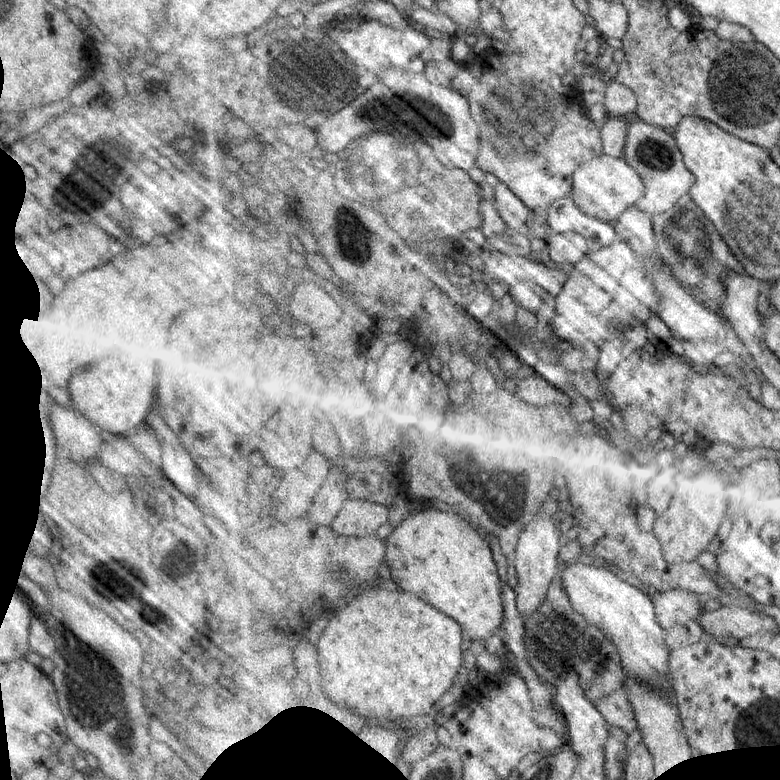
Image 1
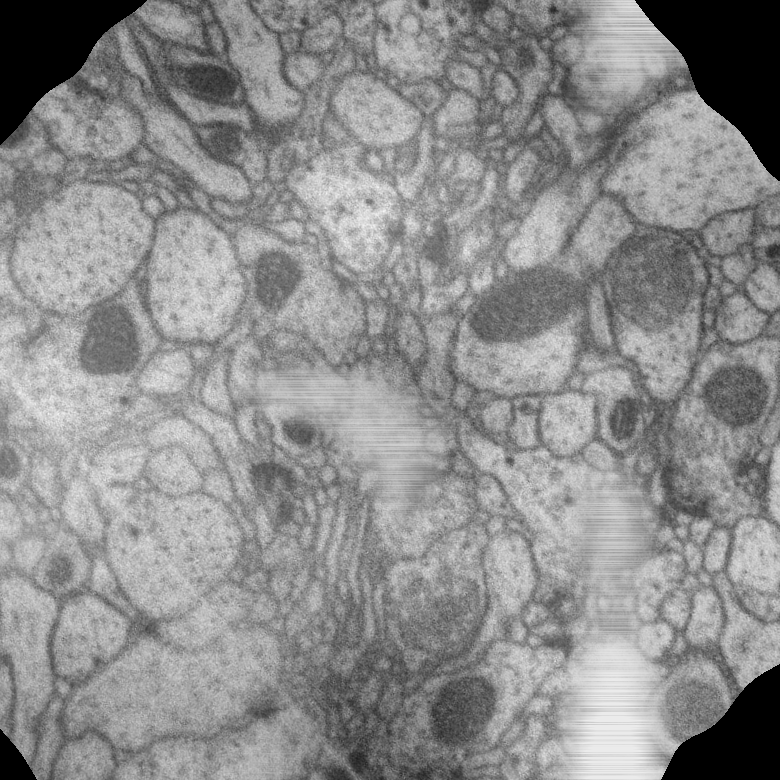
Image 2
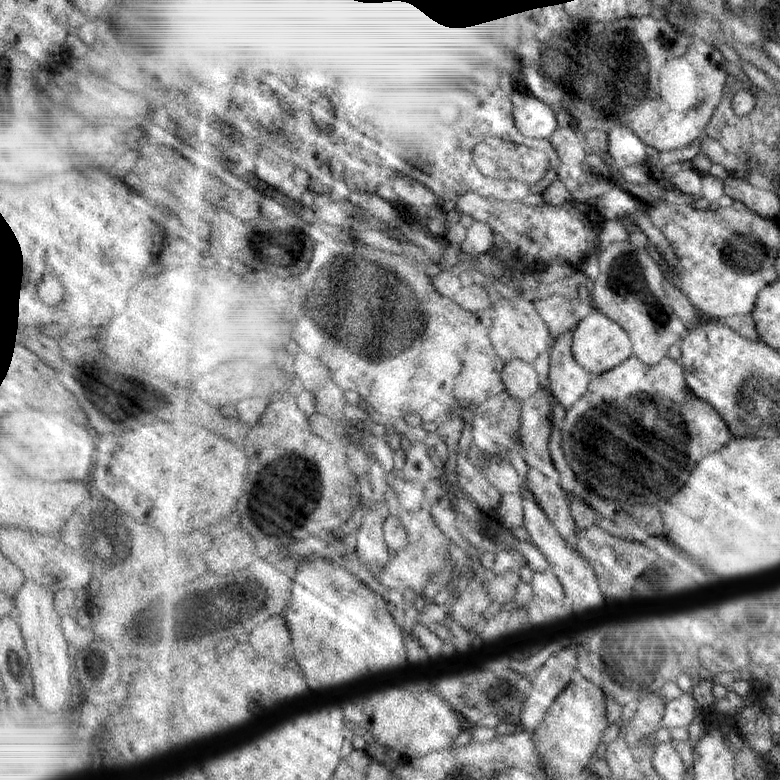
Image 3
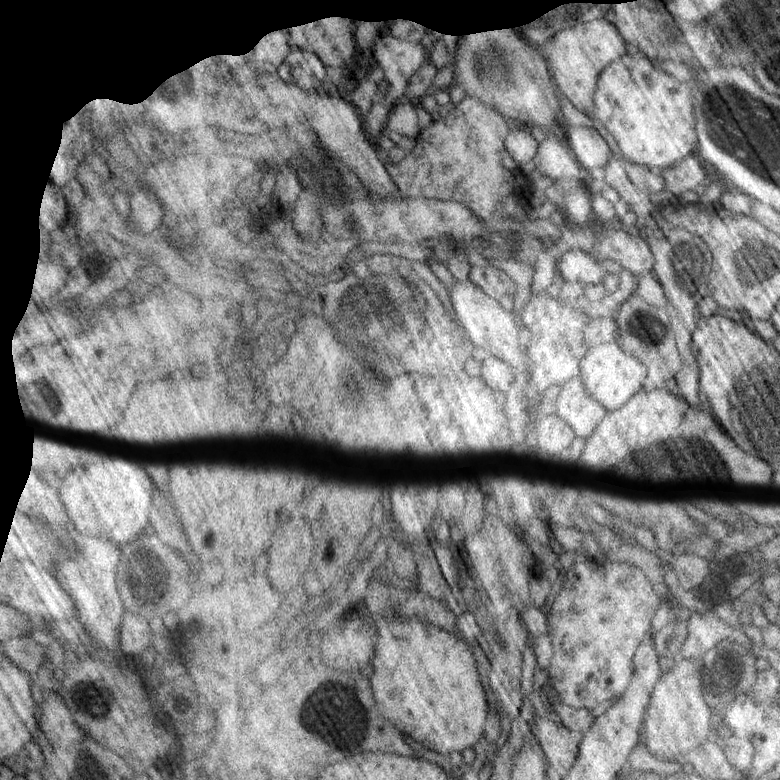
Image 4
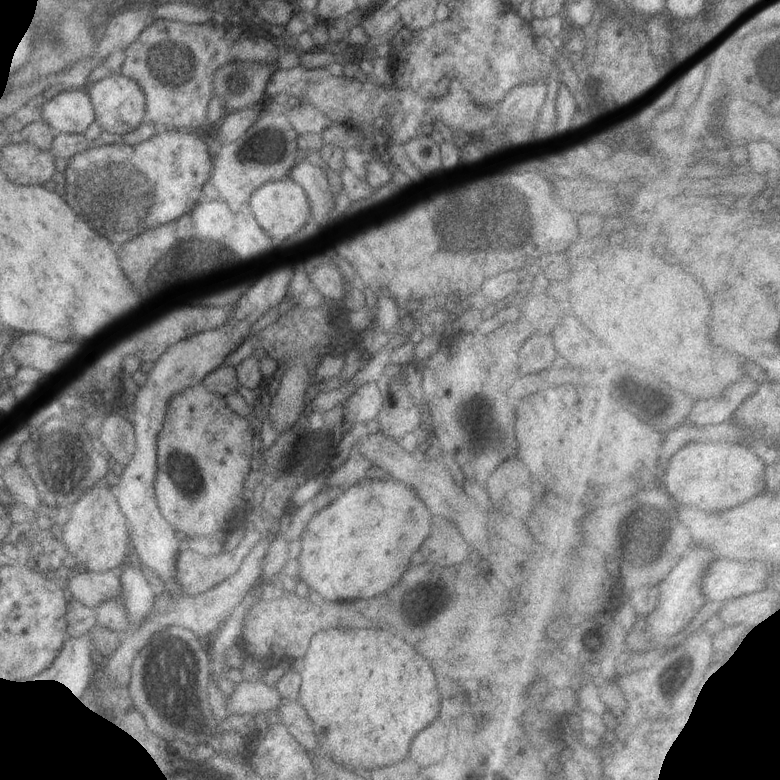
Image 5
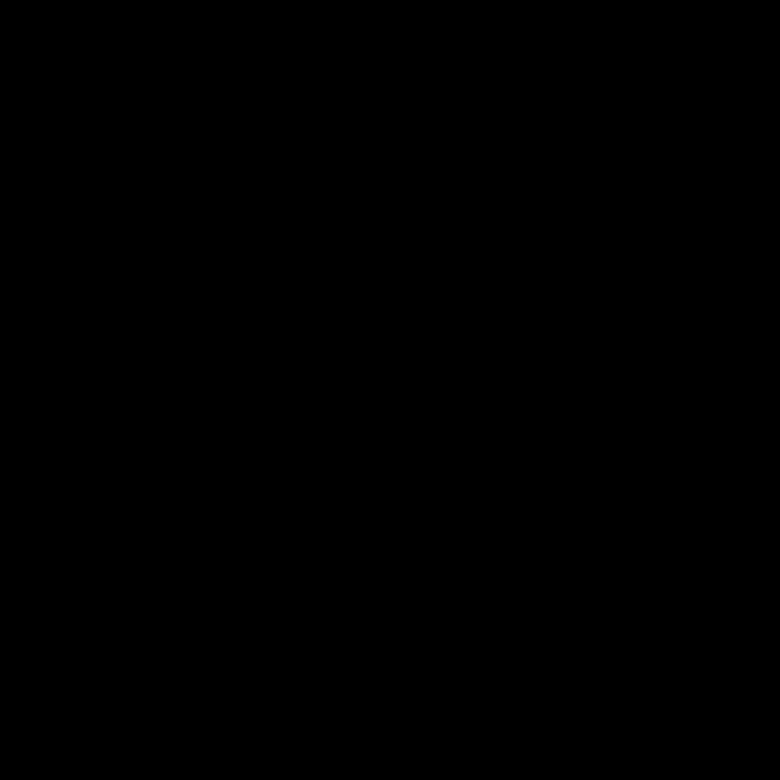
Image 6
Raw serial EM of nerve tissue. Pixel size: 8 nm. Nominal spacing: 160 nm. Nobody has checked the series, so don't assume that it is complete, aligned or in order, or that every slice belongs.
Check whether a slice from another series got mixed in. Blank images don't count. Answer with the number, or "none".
none

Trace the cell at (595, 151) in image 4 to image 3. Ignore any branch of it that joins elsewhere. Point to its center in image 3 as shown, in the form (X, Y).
(624, 148)

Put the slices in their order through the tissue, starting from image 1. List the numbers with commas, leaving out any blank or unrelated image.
1, 2, 4, 5, 3

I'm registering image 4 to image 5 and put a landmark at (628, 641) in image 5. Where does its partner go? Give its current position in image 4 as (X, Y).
(143, 695)

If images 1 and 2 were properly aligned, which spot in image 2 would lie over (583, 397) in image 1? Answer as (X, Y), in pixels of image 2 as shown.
(396, 305)

